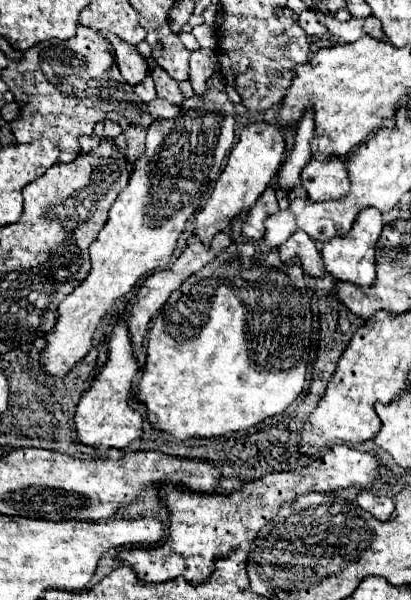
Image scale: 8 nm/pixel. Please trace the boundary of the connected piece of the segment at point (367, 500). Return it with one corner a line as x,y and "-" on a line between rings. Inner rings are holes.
363,490
359,496
357,496
357,504
367,510
369,514
373,514
377,520
387,520
395,508
393,500
385,494
375,494
375,492
369,492
369,490

